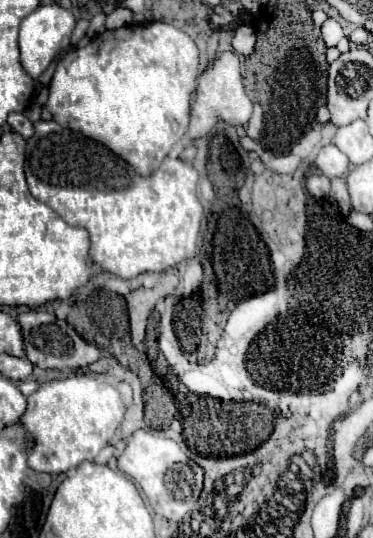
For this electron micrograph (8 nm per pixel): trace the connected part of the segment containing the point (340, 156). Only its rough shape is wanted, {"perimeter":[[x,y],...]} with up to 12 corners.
{"perimeter":[[326,145],[316,167],[328,179],[346,177],[350,161],[336,145]]}

